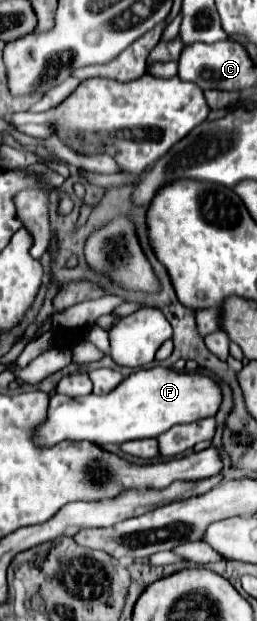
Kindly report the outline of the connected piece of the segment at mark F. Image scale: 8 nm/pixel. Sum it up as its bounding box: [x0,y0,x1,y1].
[35,366,221,446]

